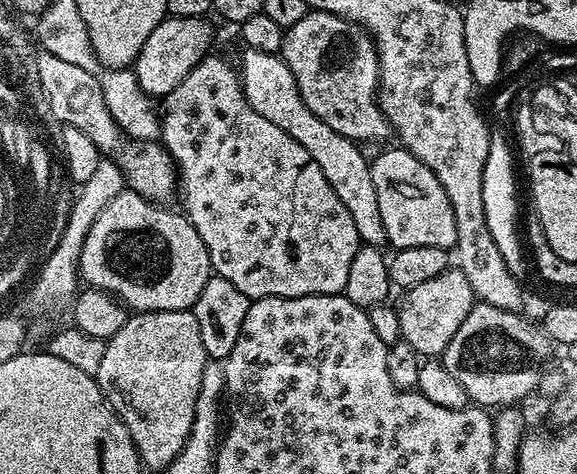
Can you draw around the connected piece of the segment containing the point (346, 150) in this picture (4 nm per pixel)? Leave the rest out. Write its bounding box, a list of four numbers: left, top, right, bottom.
[239,47,388,248]

